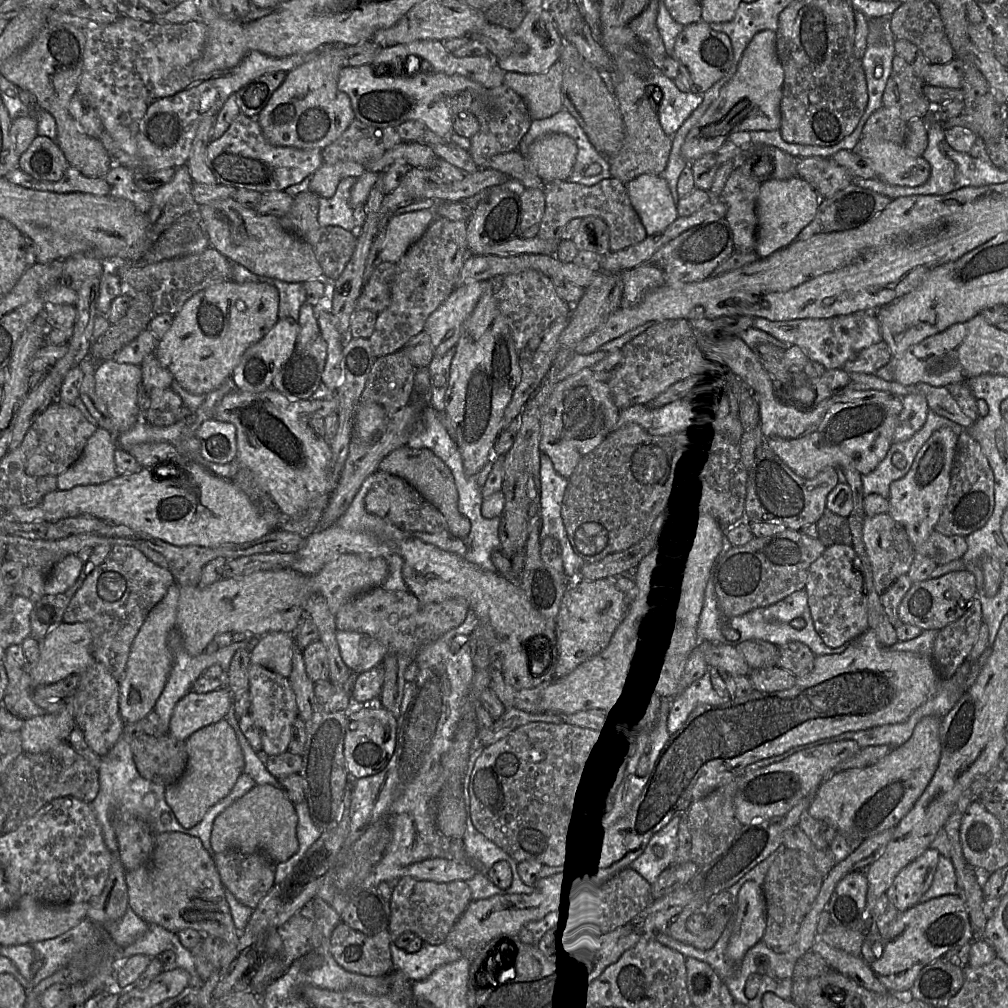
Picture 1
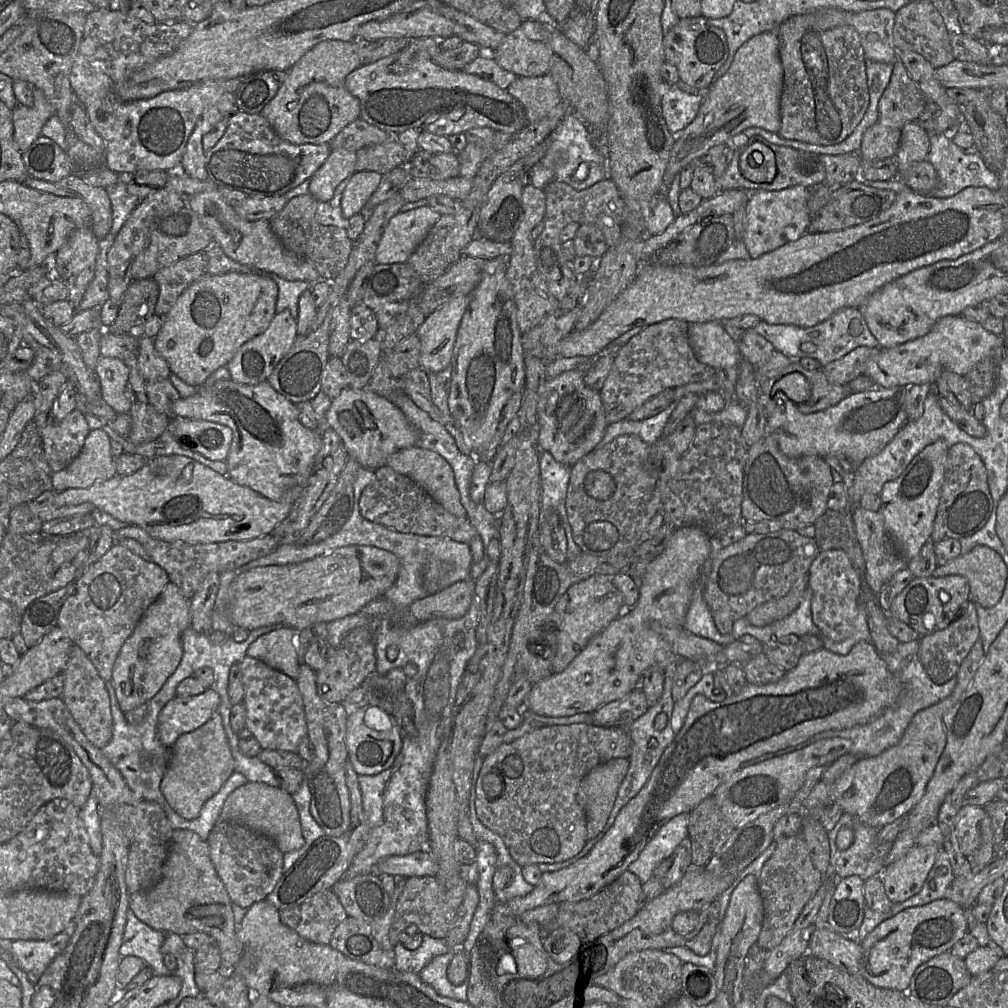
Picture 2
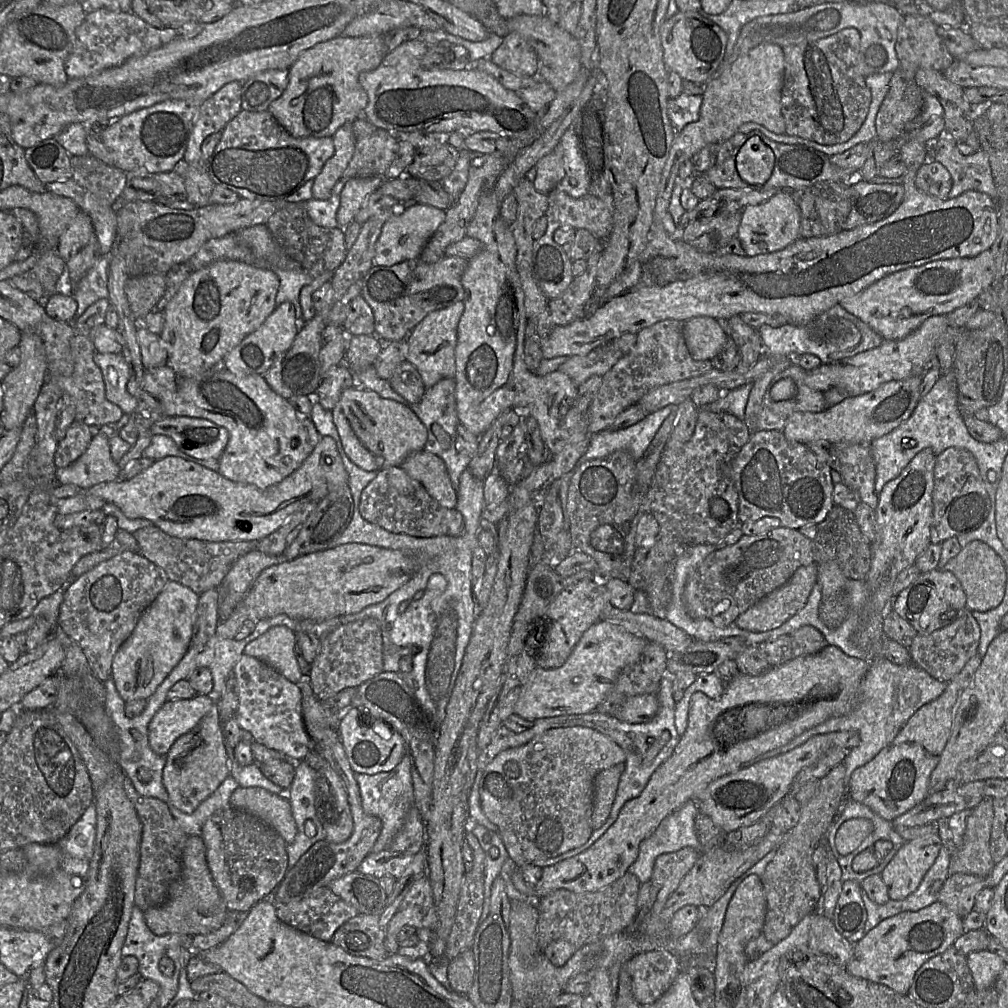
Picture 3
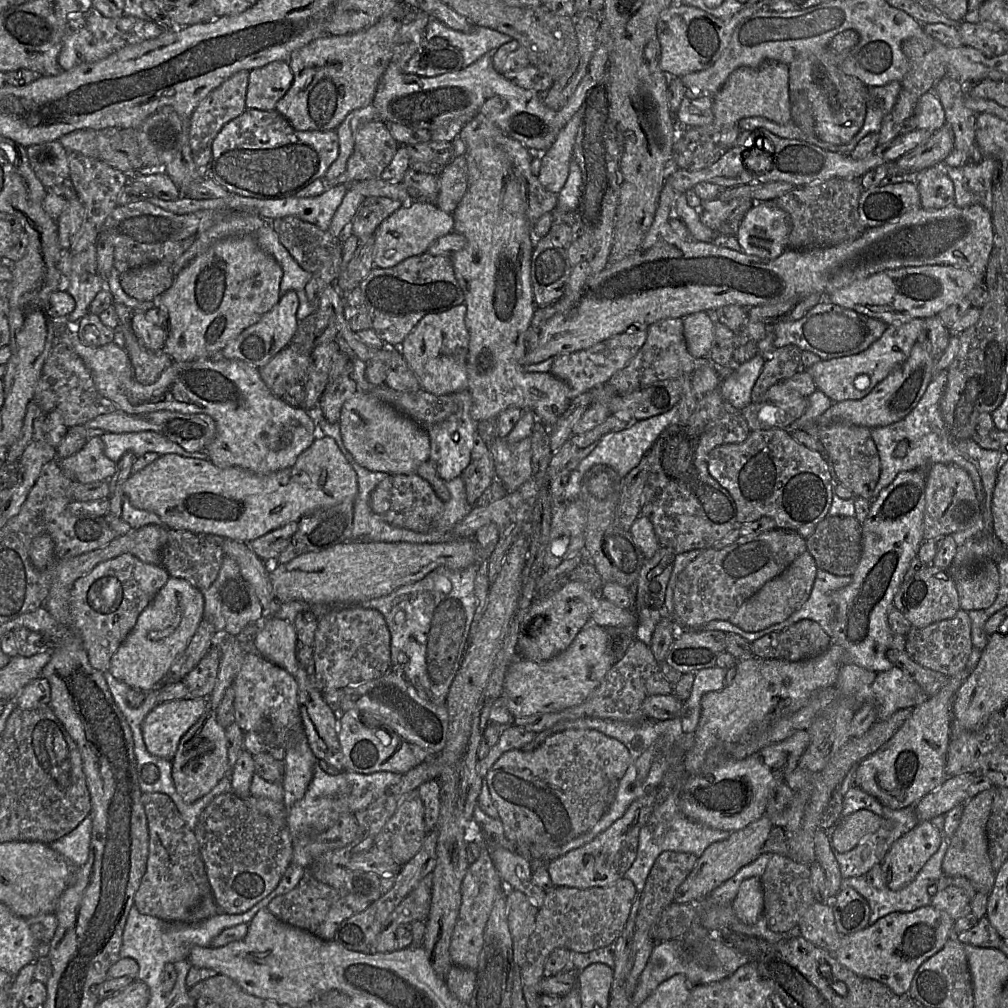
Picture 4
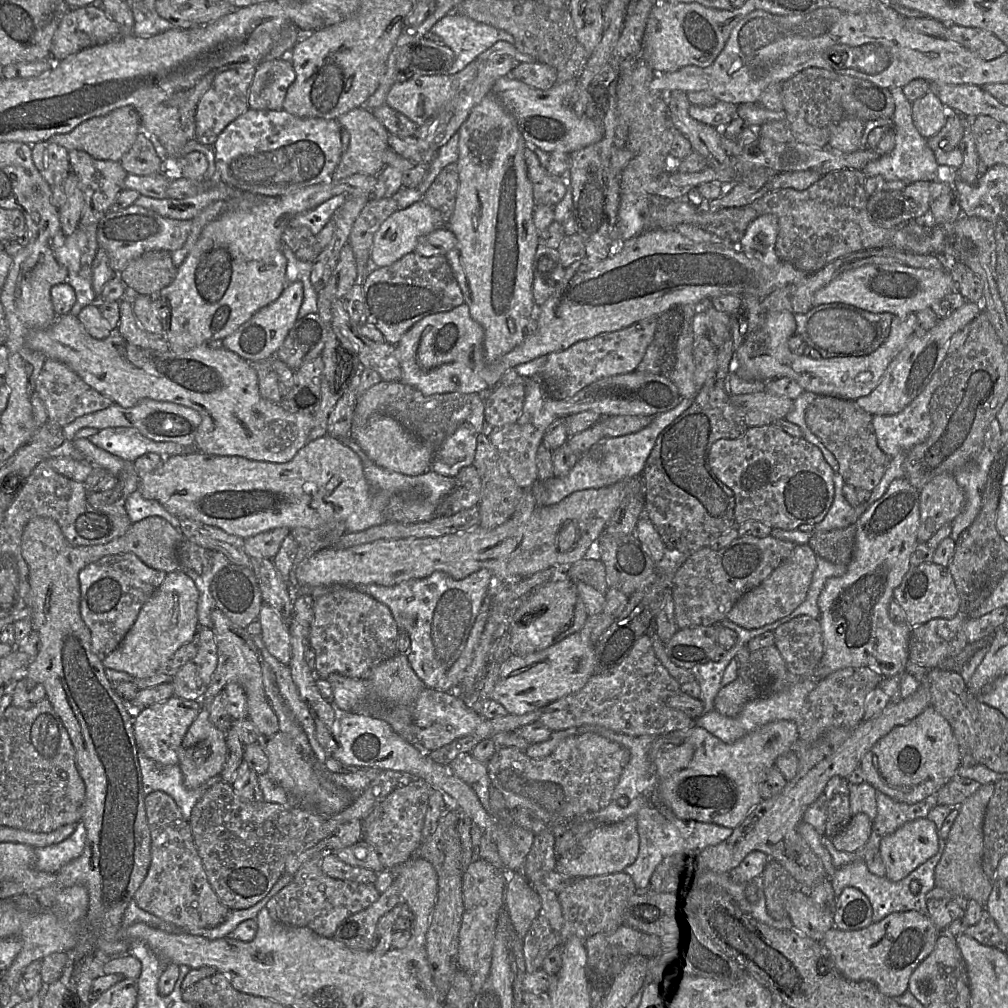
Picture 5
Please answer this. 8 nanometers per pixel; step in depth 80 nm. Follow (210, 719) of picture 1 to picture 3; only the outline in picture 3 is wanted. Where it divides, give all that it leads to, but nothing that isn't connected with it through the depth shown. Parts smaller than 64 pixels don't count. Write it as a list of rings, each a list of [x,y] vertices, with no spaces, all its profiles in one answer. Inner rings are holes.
[[[213,695],[166,701],[151,719],[148,740],[151,749],[166,756],[174,742],[192,730],[215,703]]]

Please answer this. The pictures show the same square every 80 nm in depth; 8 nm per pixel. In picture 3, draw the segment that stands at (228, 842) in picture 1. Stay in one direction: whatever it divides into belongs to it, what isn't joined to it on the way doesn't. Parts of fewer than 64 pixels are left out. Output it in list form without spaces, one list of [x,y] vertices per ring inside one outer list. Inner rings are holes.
[[[238,787],[232,793],[229,804],[272,827],[287,844],[294,841],[297,827],[285,795],[274,794],[261,787]]]

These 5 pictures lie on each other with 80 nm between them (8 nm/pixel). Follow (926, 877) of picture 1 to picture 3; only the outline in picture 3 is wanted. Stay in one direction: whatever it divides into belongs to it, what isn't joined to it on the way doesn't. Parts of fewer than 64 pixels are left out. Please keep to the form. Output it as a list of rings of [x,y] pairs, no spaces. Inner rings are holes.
[[[938,833],[906,841],[880,876],[891,900],[902,900],[912,894],[933,865],[942,846]]]

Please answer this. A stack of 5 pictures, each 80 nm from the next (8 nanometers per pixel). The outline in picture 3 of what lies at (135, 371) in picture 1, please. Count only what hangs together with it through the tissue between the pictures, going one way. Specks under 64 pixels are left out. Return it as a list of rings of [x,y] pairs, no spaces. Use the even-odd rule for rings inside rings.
[[[96,352],[94,361],[101,370],[107,400],[117,405],[123,414],[131,415],[137,407],[137,400],[127,391],[129,367],[122,353]]]

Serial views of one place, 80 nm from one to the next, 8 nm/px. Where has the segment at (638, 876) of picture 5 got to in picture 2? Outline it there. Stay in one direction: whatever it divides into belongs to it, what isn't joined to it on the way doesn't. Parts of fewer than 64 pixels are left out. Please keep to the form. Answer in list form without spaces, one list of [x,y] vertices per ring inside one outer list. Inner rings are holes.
[[[690,813],[679,814],[664,824],[627,870],[637,875],[643,883],[648,882],[653,877],[656,866],[688,837],[689,815]]]

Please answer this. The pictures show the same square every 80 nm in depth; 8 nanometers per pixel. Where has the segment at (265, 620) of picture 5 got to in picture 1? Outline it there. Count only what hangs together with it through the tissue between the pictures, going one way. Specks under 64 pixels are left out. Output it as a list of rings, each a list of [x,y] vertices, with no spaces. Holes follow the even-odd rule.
[[[271,632],[259,637],[257,644],[250,651],[251,663],[288,678],[295,650],[293,633]]]

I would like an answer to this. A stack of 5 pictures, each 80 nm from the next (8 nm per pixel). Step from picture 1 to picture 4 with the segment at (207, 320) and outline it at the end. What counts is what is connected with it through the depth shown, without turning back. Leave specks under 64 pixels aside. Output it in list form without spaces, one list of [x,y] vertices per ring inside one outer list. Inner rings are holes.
[[[253,235],[233,236],[214,242],[188,266],[178,270],[172,286],[158,299],[163,310],[164,352],[173,362],[212,358],[221,353],[227,344],[278,303],[282,276],[281,266],[259,246]]]

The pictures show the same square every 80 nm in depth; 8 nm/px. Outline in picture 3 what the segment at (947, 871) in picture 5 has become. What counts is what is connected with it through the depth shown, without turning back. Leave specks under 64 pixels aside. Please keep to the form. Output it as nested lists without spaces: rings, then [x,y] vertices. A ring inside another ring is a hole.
[[[984,797],[971,809],[966,820],[962,845],[950,857],[950,874],[964,873],[986,877],[991,873],[995,865],[990,853],[992,801],[992,798]]]

